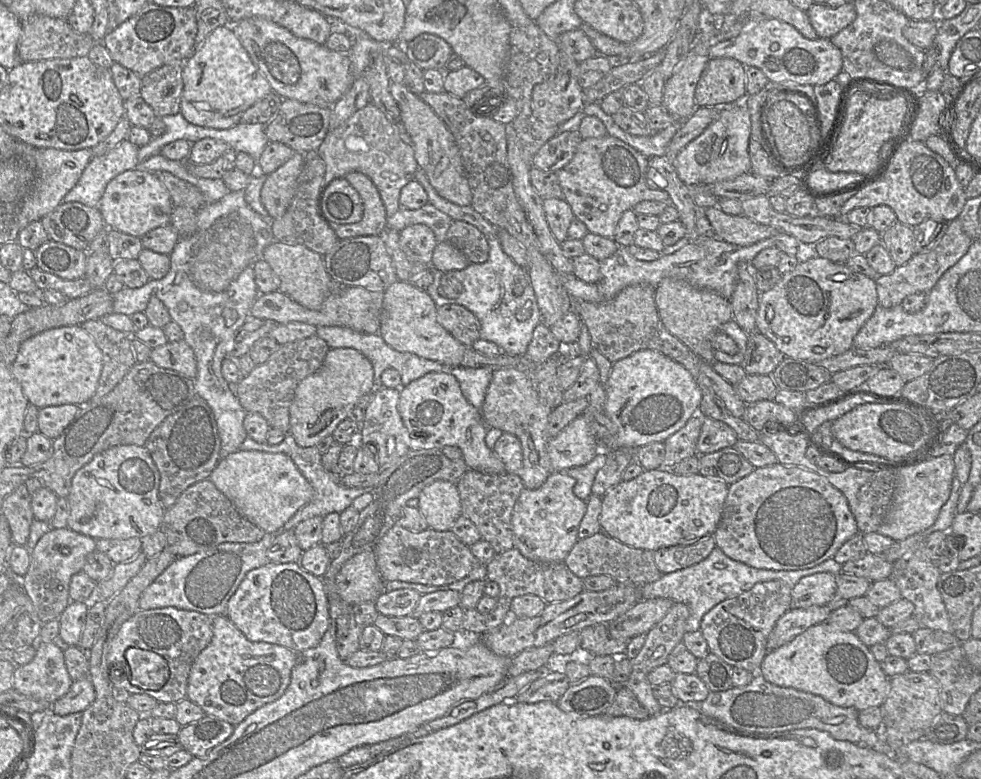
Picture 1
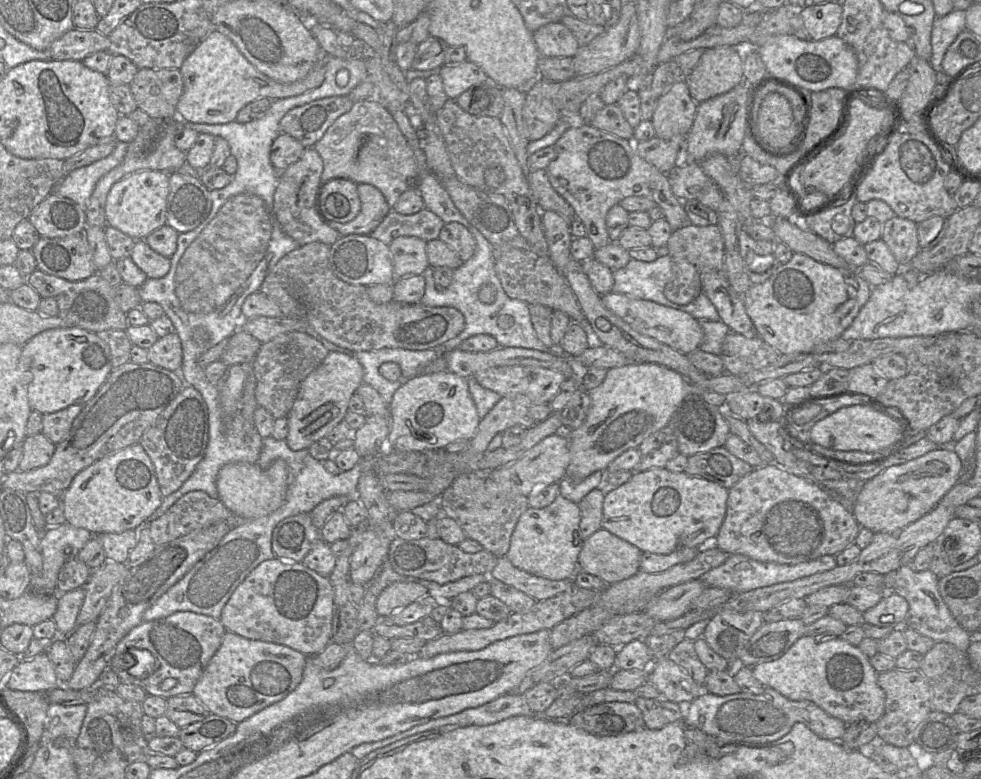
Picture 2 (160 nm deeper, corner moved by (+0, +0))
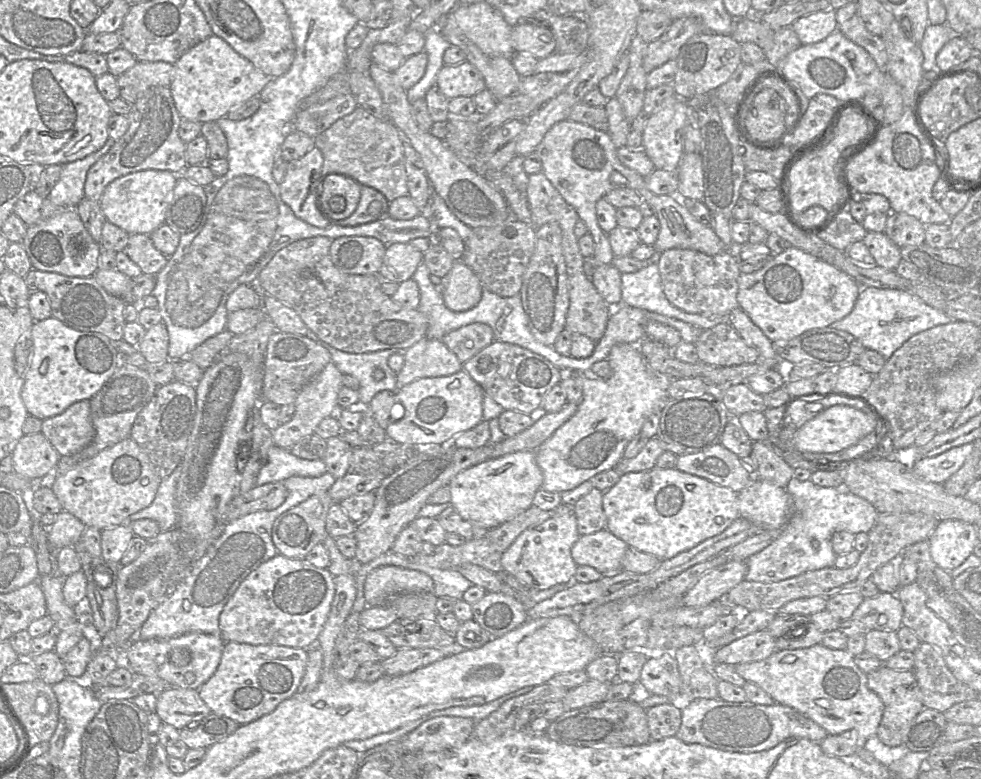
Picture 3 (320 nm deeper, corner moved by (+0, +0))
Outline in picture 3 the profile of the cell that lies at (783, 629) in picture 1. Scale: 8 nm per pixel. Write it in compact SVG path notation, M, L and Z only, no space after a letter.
M761 630L718 649L715 652L715 662L736 666L764 660L775 652L776 638L767 630Z

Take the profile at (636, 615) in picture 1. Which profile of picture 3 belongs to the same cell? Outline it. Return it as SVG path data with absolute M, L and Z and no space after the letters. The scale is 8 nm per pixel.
M730 560L706 572L683 596L683 606L702 607L724 599L727 593L745 580L746 561Z

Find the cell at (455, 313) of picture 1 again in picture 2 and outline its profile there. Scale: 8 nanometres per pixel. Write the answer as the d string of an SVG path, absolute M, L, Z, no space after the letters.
M321 242L298 246L282 257L269 273L302 310L302 317L292 319L306 319L308 325L329 342L356 352L382 348L428 350L455 338L464 329L464 316L452 307L427 307L422 303L407 304L395 300L384 304L373 302L367 294L366 286L347 283L334 274L330 267L329 252L330 246Z

